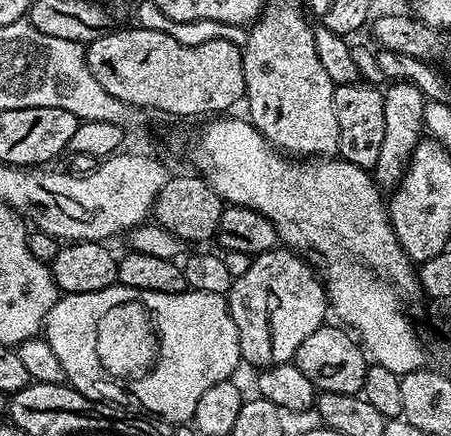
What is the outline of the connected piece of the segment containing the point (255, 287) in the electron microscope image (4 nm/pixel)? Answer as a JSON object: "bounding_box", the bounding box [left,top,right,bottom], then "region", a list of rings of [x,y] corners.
{"bounding_box":[227,248,329,368],"region":[[[277,248],[265,254],[255,255],[250,264],[250,269],[243,276],[232,279],[232,287],[227,295],[228,311],[234,320],[234,328],[238,328],[240,341],[240,357],[245,363],[267,368],[277,366],[283,362],[292,362],[298,352],[298,344],[318,332],[318,328],[325,325],[329,317],[328,291],[325,290],[323,281],[315,269],[295,250]]]}

